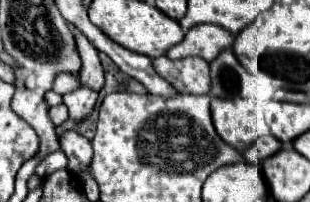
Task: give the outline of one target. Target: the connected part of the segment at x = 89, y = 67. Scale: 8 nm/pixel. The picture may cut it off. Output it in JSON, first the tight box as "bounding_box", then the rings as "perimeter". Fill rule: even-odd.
{"bounding_box":[71,25,105,91],"perimeter":[[[71,25],[71,31],[77,39],[77,47],[79,47],[79,53],[81,53],[81,59],[83,59],[83,69],[79,73],[79,83],[93,91],[101,91],[103,85],[105,85],[105,75],[103,75],[103,67],[101,67],[101,61],[99,61],[99,55],[97,55],[97,49],[87,41],[85,35],[81,35],[73,25]]]}

